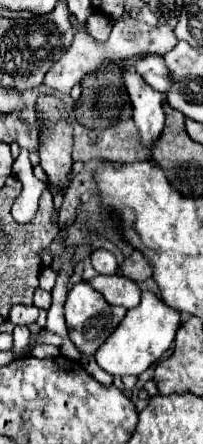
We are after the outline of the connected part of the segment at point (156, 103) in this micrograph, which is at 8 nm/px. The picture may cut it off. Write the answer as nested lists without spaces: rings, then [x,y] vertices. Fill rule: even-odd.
[[[123,67],[123,77],[125,77],[125,87],[133,103],[133,121],[139,129],[141,145],[151,153],[165,125],[161,93],[151,89],[141,77],[137,77],[137,73],[129,73],[129,69],[125,67]]]

